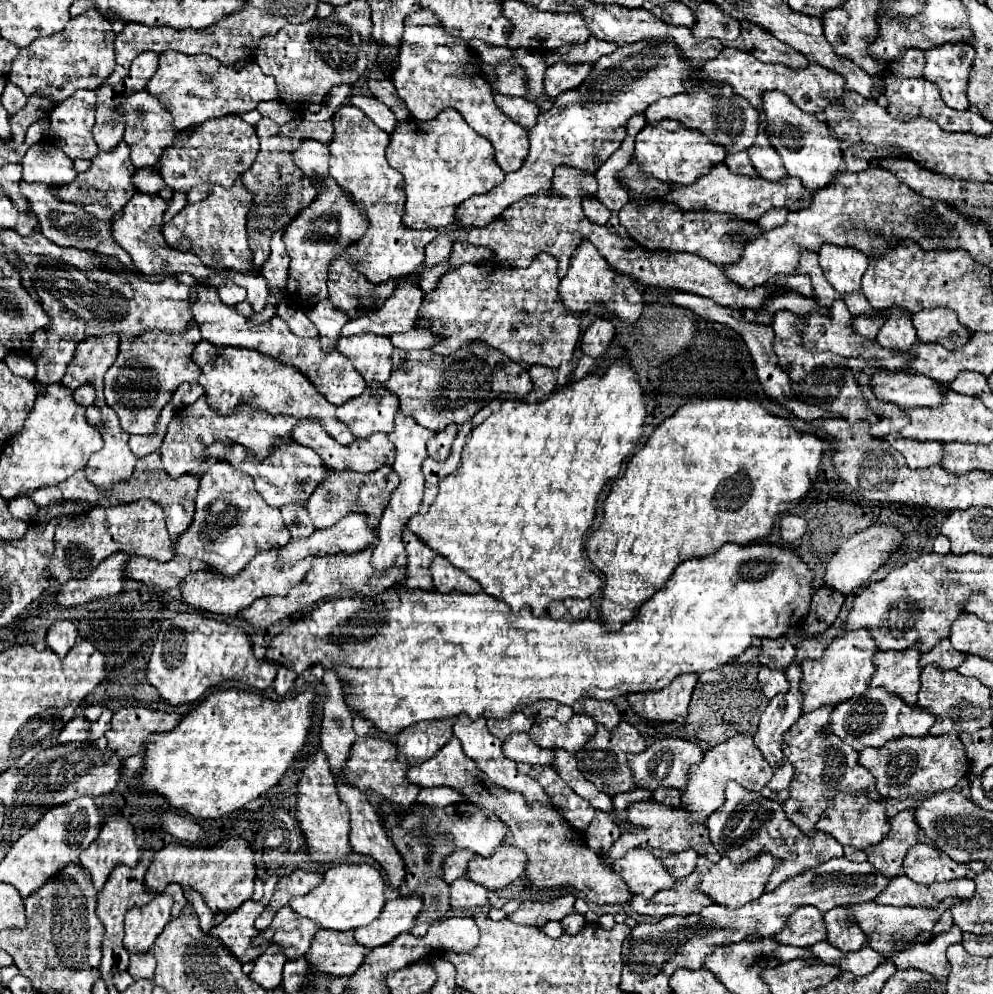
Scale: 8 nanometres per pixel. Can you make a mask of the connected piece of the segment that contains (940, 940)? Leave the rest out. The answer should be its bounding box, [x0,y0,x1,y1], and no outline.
[891,927,961,977]

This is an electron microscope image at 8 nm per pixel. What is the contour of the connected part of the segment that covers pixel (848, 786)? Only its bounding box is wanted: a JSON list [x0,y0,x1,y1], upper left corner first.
[781,707,883,835]

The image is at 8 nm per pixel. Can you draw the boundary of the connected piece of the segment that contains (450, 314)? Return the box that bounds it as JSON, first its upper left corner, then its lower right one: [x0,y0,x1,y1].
[415,252,577,371]

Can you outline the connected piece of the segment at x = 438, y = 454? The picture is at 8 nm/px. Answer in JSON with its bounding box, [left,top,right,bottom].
[427,423,457,461]

